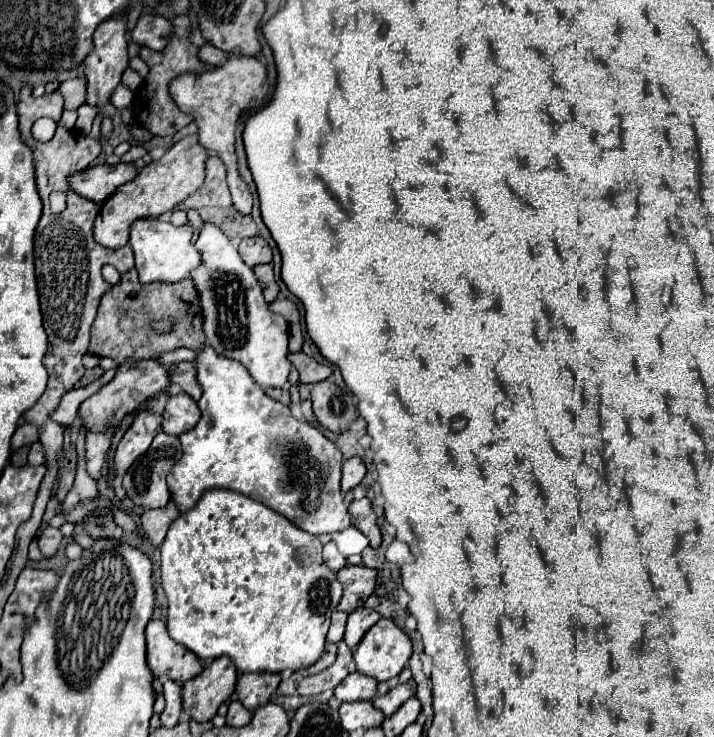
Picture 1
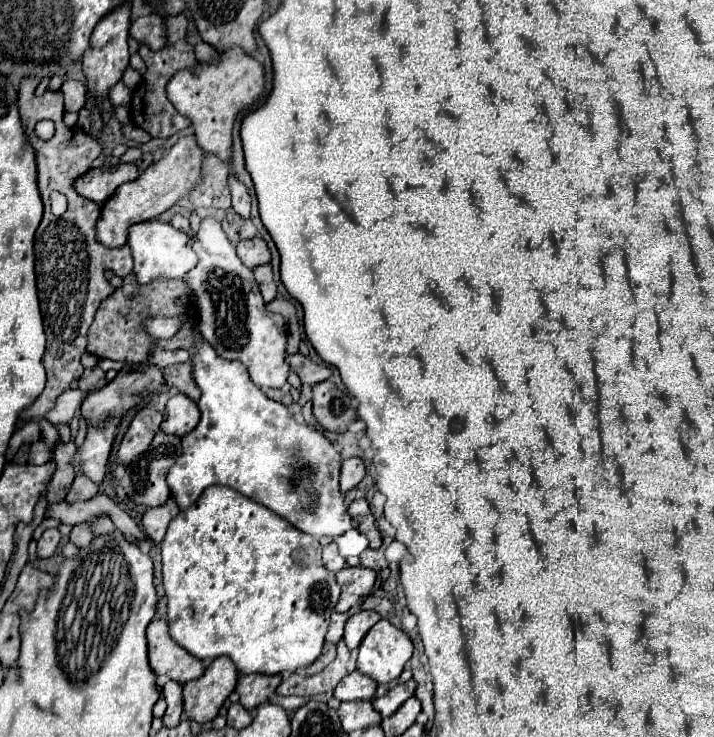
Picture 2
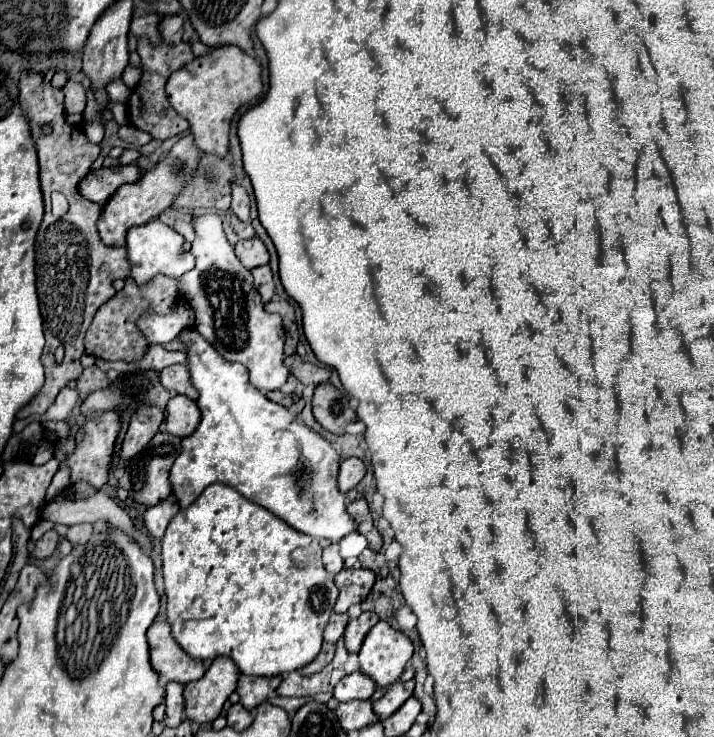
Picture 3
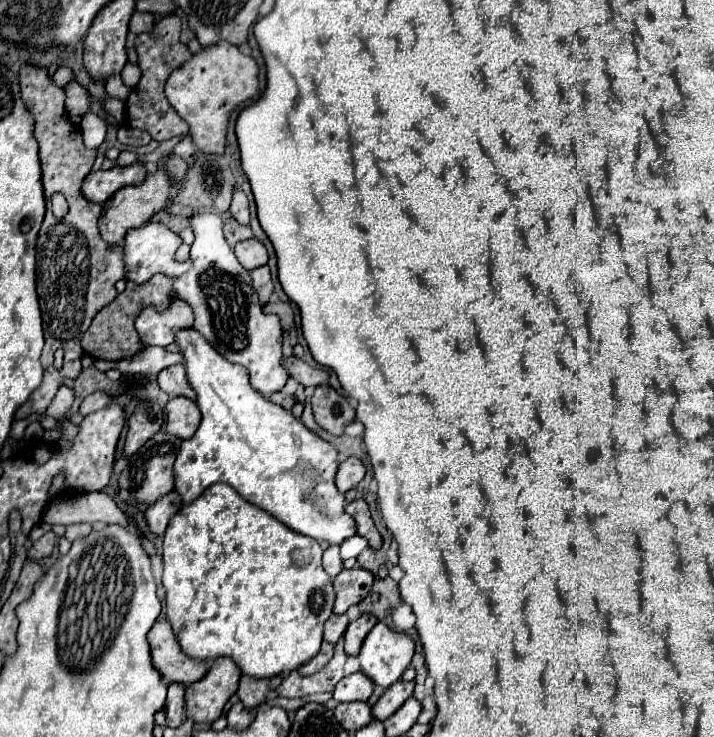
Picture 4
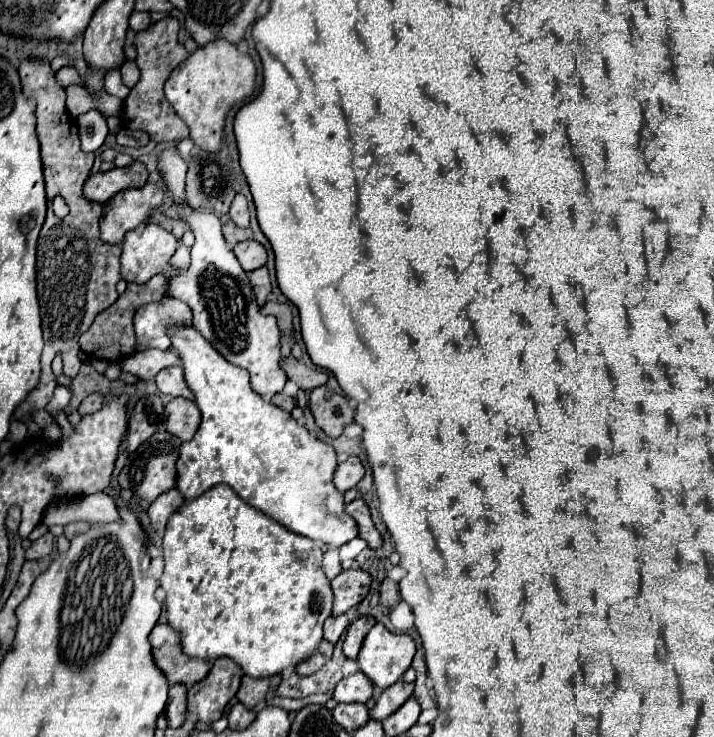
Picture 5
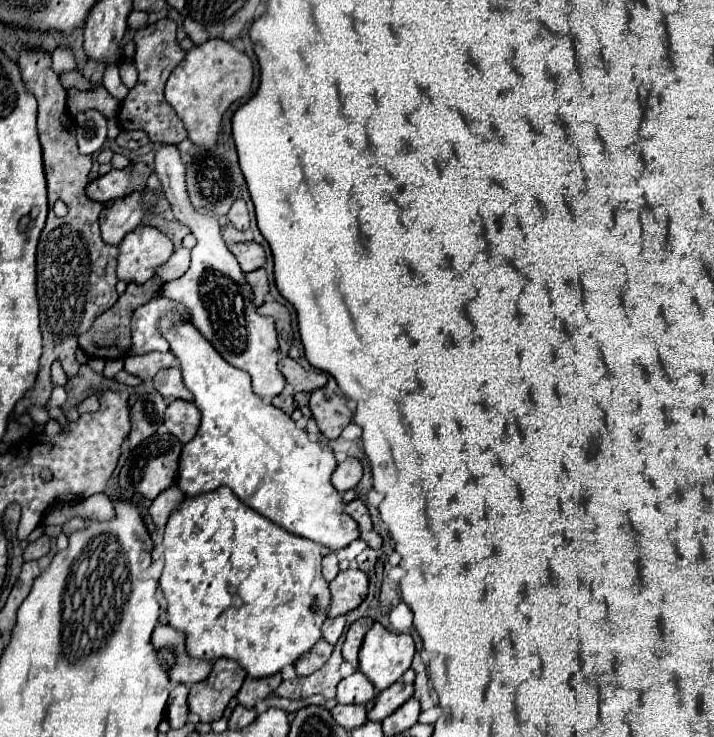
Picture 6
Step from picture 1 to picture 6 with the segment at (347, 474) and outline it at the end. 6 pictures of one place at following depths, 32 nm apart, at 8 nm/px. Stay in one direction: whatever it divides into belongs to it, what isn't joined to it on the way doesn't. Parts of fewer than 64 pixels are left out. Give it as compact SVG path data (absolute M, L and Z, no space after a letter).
M348 458L346 462L336 466L332 474L332 484L340 494L344 494L346 490L356 488L360 478L362 478L362 464L356 458Z

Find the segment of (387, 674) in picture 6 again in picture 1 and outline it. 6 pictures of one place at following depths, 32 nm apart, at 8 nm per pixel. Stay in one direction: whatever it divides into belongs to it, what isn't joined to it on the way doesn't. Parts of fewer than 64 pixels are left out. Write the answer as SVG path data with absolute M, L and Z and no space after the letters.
M388 618L372 626L356 648L354 662L358 672L388 682L396 678L412 656L410 638Z

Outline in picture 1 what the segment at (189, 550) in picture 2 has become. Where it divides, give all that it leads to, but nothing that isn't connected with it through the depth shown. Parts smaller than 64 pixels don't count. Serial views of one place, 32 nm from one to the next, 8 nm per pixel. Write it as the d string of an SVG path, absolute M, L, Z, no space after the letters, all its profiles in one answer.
M210 488L196 502L194 508L180 514L172 522L172 528L168 530L168 536L164 538L160 552L162 552L162 586L164 586L164 592L168 596L168 632L178 644L184 644L190 652L194 652L202 660L204 658L216 658L216 656L228 656L228 658L232 658L232 662L236 664L236 668L240 672L282 672L282 670L296 672L300 668L312 666L322 656L326 632L330 626L330 614L334 612L334 608L338 606L338 602L342 598L342 584L336 580L336 572L332 572L324 564L322 544L316 536L302 532L290 520L276 514L268 506L264 506L256 500L250 500L250 498L246 498L234 490L226 490L226 488L222 488L222 490L214 488L212 490Z

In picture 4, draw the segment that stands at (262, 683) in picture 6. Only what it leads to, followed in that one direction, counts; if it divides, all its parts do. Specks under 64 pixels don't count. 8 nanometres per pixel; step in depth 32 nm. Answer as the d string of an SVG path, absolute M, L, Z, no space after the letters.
M242 676L240 688L238 688L238 698L244 704L244 708L252 710L258 704L266 700L266 694L274 690L280 684L280 676L274 678L252 678L252 676Z

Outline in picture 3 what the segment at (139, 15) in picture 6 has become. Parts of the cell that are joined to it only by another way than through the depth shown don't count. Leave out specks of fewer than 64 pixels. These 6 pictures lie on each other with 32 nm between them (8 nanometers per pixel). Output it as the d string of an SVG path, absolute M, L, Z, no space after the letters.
M150 12L150 14L144 14L144 16L134 16L132 22L130 22L130 32L140 38L140 36L148 36L152 40L160 40L158 38L158 14Z

